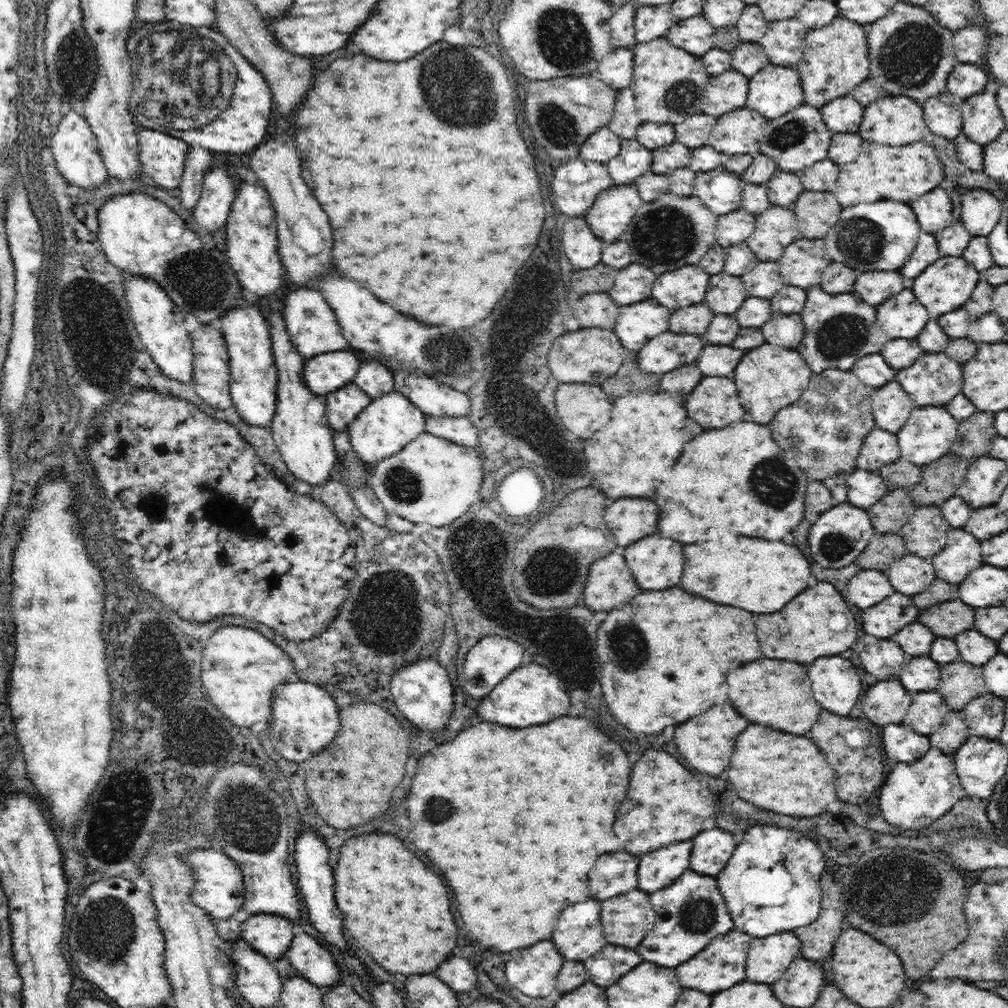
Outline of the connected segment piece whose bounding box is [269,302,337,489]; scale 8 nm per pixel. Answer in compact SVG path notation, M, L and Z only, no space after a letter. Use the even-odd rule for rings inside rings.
M272 304L272 316L270 316L270 324L272 328L269 328L270 340L272 343L272 357L274 357L274 363L276 364L276 372L278 373L278 386L276 388L276 414L273 416L271 422L271 430L273 431L273 439L275 445L281 454L282 460L285 462L287 469L304 482L310 484L312 488L317 488L326 484L331 479L331 470L334 468L337 462L337 454L335 451L333 441L333 430L330 427L326 412L326 403L322 404L319 395L312 394L312 391L305 385L303 378L301 378L302 369L306 366L306 358L296 350L296 347L292 344L290 335L286 330L286 325L283 317L283 310L285 304Z

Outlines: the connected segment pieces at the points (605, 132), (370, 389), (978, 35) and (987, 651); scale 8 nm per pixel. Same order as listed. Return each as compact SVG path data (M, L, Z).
M605 125L584 142L578 156L584 160L606 163L614 158L620 152L620 149L620 137L612 133Z
M364 361L353 380L371 399L393 390L392 372L380 361Z
M967 26L955 31L953 49L960 63L978 62L984 58L988 44L986 32L978 26Z
M975 628L958 634L954 639L960 659L973 665L983 666L998 653L997 642Z

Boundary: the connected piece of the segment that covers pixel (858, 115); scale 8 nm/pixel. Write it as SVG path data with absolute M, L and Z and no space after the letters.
M849 93L836 98L821 108L821 115L827 128L834 134L859 133L863 119L863 107Z

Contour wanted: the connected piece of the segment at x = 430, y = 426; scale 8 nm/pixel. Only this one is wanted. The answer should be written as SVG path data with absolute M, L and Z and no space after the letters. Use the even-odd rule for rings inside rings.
M426 414L425 431L479 451L478 430L472 426L468 418L466 416L458 416L458 418L440 416L440 418L434 418Z

